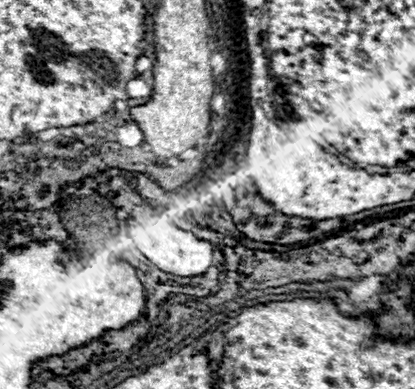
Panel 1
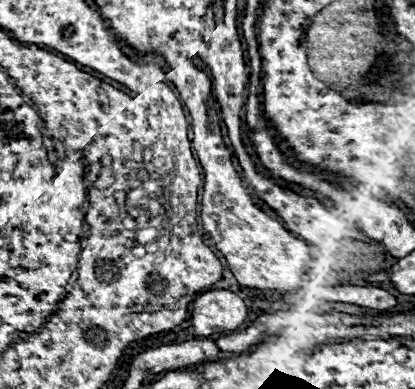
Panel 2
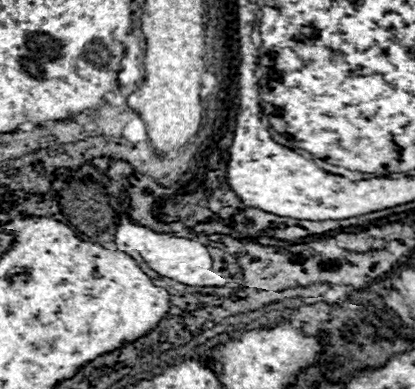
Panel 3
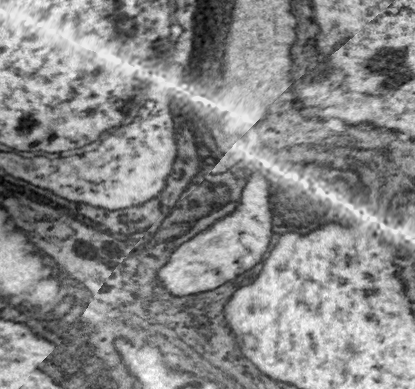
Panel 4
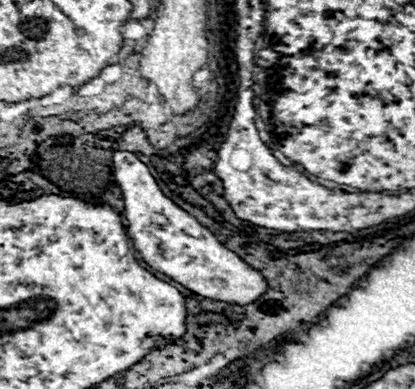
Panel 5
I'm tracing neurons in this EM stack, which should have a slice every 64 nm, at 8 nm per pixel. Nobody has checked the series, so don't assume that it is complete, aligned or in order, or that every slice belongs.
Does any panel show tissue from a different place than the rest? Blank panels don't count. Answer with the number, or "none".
2

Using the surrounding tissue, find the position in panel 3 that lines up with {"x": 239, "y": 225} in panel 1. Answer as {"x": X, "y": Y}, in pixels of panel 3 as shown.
{"x": 232, "y": 225}

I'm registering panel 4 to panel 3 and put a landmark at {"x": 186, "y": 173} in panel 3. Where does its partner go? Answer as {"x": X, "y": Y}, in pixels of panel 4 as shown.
{"x": 207, "y": 149}

